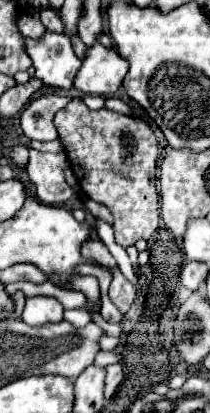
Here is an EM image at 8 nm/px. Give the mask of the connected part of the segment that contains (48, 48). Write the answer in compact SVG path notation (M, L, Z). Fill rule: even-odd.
M45 31L39 41L25 39L25 49L33 61L37 79L41 79L49 87L73 87L73 79L81 67L81 59L75 55L67 35Z

